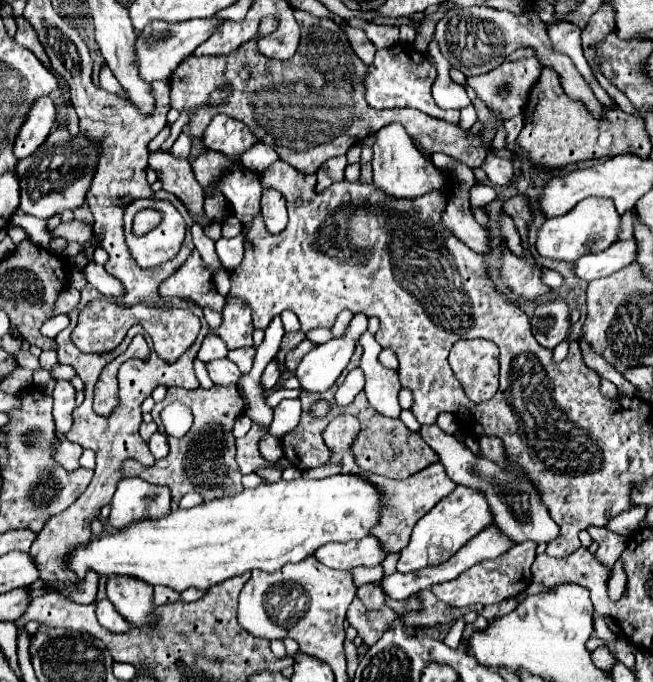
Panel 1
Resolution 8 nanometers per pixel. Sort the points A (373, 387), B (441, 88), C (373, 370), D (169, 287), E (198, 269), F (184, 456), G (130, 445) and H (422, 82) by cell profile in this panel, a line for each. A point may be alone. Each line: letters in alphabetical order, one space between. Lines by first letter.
A C
B
D E
F
G
H

